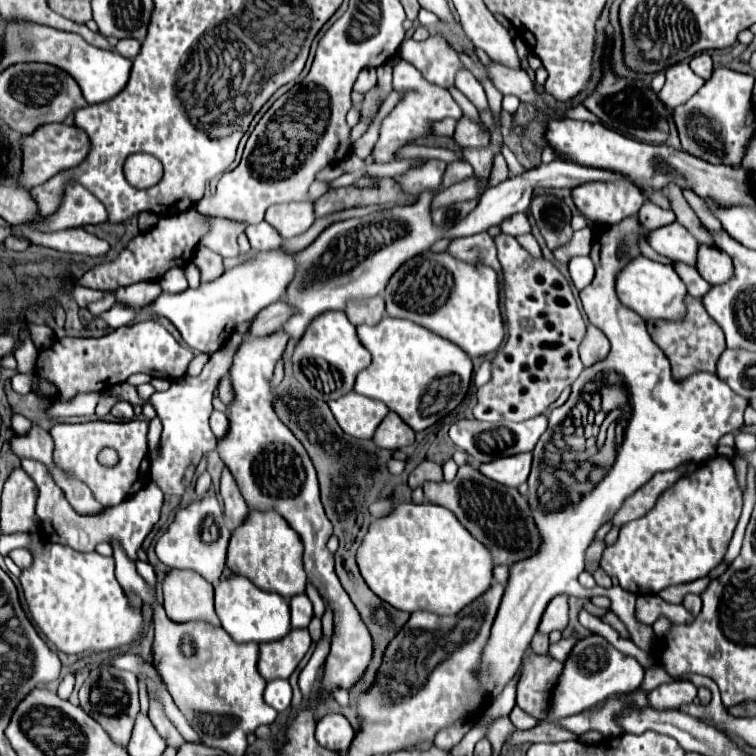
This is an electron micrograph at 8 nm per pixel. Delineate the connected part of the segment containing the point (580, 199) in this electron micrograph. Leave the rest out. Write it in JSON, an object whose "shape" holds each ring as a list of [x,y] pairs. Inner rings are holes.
{"shape":[[[595,181],[571,189],[577,209],[595,225],[615,225],[625,217],[637,215],[645,203],[643,191],[627,181]]]}

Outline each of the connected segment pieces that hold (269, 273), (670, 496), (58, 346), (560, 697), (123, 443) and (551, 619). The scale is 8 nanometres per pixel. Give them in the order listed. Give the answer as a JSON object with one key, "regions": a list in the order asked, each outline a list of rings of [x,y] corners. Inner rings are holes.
{"regions":[[[[273,249],[257,253],[245,263],[225,271],[219,279],[203,283],[197,289],[187,289],[177,295],[161,293],[159,299],[147,309],[167,317],[191,349],[211,355],[229,339],[229,329],[233,329],[237,323],[251,321],[263,307],[283,299],[285,289],[289,287],[293,277],[295,257],[283,249]]],[[[723,455],[705,459],[699,471],[669,487],[645,517],[621,527],[619,539],[603,551],[601,569],[635,595],[657,595],[669,585],[705,577],[723,561],[741,517],[741,505],[741,487],[731,461]]],[[[147,319],[135,325],[119,327],[99,339],[59,339],[53,347],[39,353],[35,373],[55,385],[57,393],[53,403],[59,403],[69,401],[79,393],[107,391],[117,383],[125,383],[133,373],[149,373],[151,377],[161,379],[181,379],[187,373],[191,359],[191,349],[179,345],[161,323]]],[[[591,633],[575,643],[569,657],[563,663],[563,671],[559,675],[559,683],[555,683],[555,691],[551,693],[551,711],[547,711],[549,721],[559,721],[569,715],[583,713],[593,705],[613,697],[635,691],[643,681],[643,667],[637,659],[623,655],[611,643],[607,643],[601,635]]],[[[91,421],[91,423],[55,423],[51,429],[51,437],[55,441],[55,463],[73,473],[77,479],[81,479],[95,495],[99,503],[105,507],[119,505],[127,495],[135,495],[139,487],[145,487],[149,481],[147,471],[149,471],[149,453],[147,453],[147,421],[123,421],[123,423],[107,423],[107,421]],[[111,447],[117,451],[121,465],[115,467],[103,467],[97,461],[97,455],[101,449]]],[[[559,595],[547,605],[543,619],[541,619],[541,625],[539,625],[541,633],[549,635],[553,629],[565,629],[567,627],[567,613],[569,613],[567,601],[569,601],[567,595]]]]}

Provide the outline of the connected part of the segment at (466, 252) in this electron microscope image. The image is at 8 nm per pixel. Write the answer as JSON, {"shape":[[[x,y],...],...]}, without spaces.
{"shape":[[[479,233],[479,235],[471,235],[471,237],[461,237],[455,239],[449,249],[447,249],[453,257],[467,261],[467,263],[485,263],[489,267],[493,267],[497,273],[501,273],[501,265],[497,261],[497,249],[495,249],[495,241],[489,233]]]}

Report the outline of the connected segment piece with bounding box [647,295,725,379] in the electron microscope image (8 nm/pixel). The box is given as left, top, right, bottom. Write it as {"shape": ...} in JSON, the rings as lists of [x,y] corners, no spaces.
{"shape":[[[687,295],[687,317],[683,321],[649,321],[647,329],[651,339],[661,347],[661,351],[671,361],[671,369],[675,379],[685,379],[699,371],[715,373],[717,359],[725,351],[725,335],[721,327],[707,315],[703,303],[691,295]]]}

